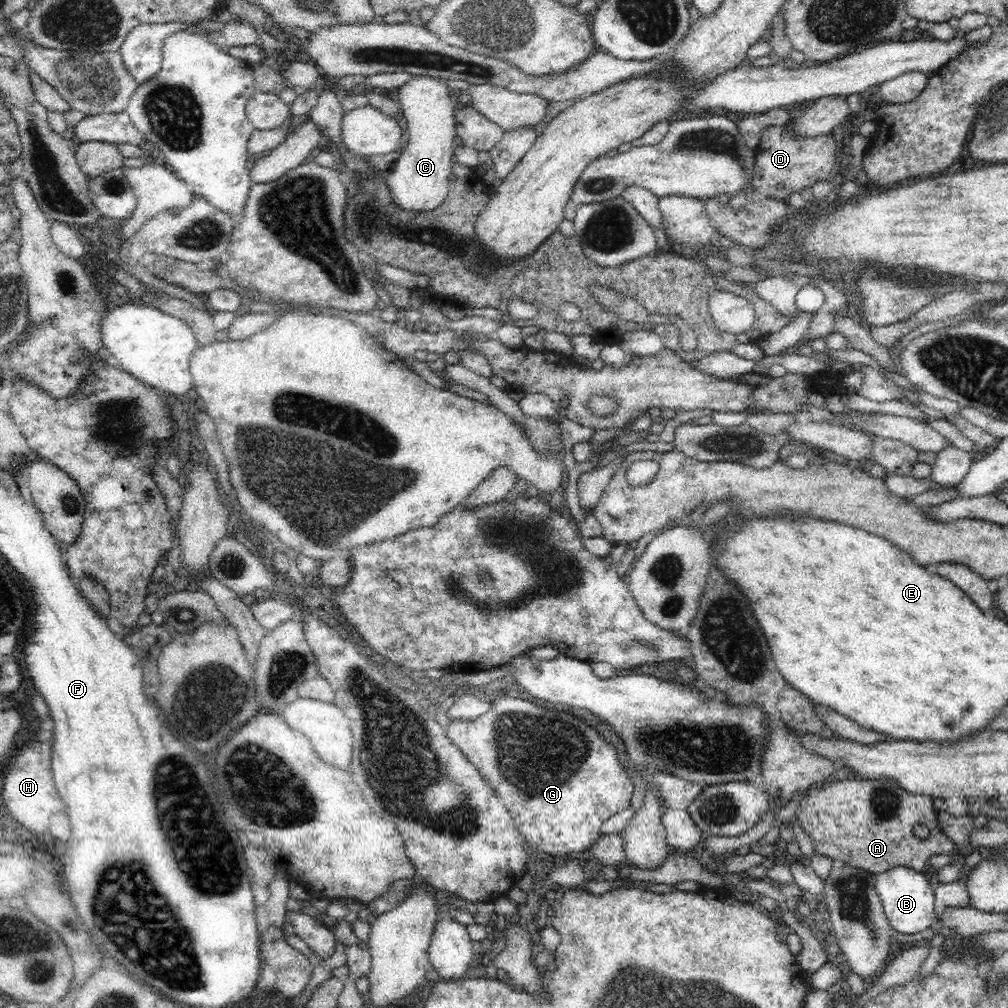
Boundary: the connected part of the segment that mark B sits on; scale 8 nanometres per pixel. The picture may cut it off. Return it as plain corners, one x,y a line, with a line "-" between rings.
896,866
877,874
875,880
875,892
880,896
880,902
893,931
913,935
930,928
936,918
935,892
924,874
904,866

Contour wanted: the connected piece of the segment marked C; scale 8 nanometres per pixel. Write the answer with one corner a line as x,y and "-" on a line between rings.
414,75
395,91
395,99
401,104
408,128
403,151
388,170
388,188
393,200
404,210
434,210
447,196
452,156
458,144
455,112
459,106
452,102
448,81

